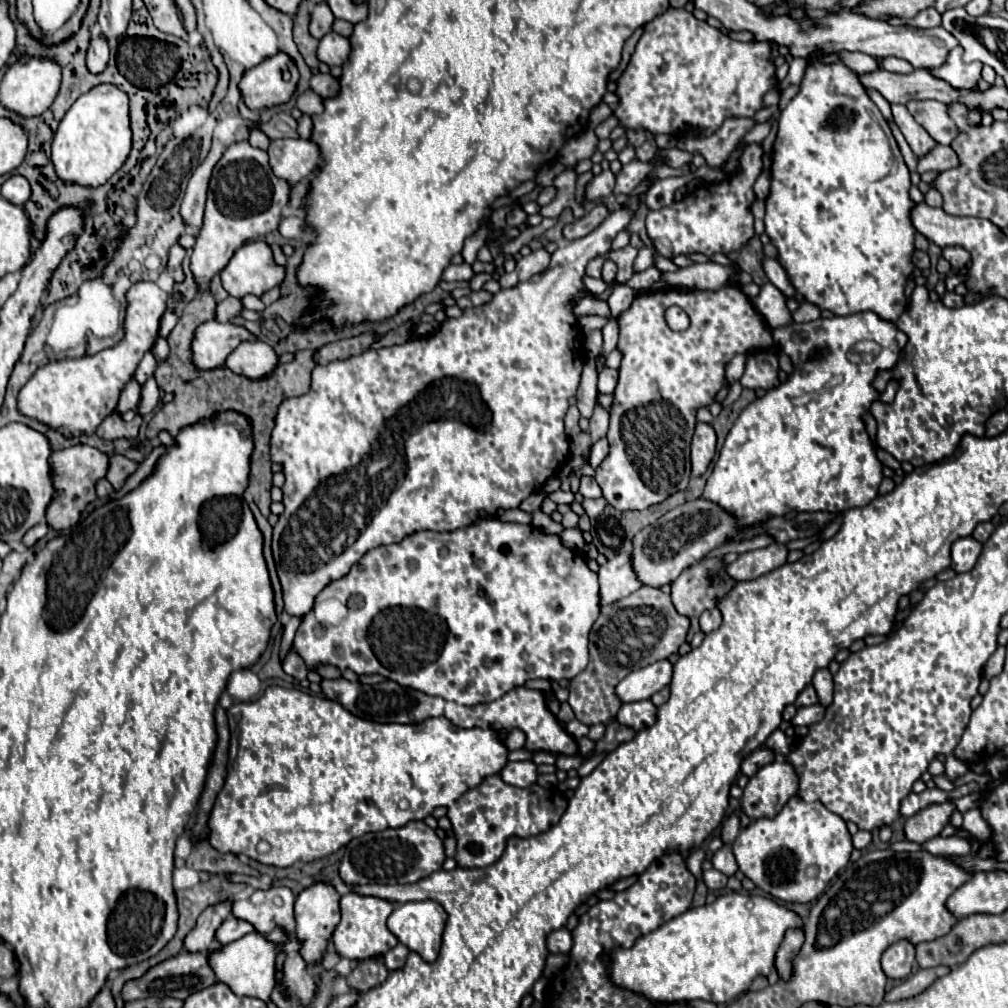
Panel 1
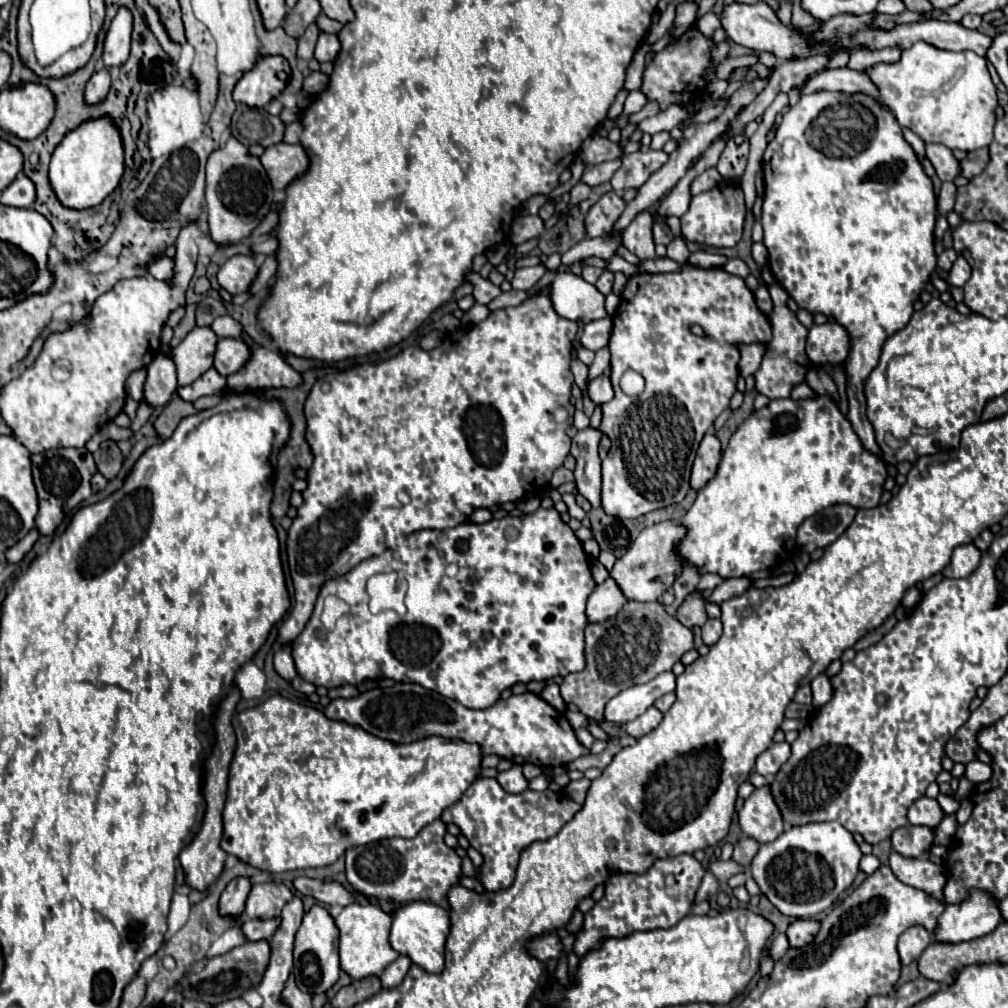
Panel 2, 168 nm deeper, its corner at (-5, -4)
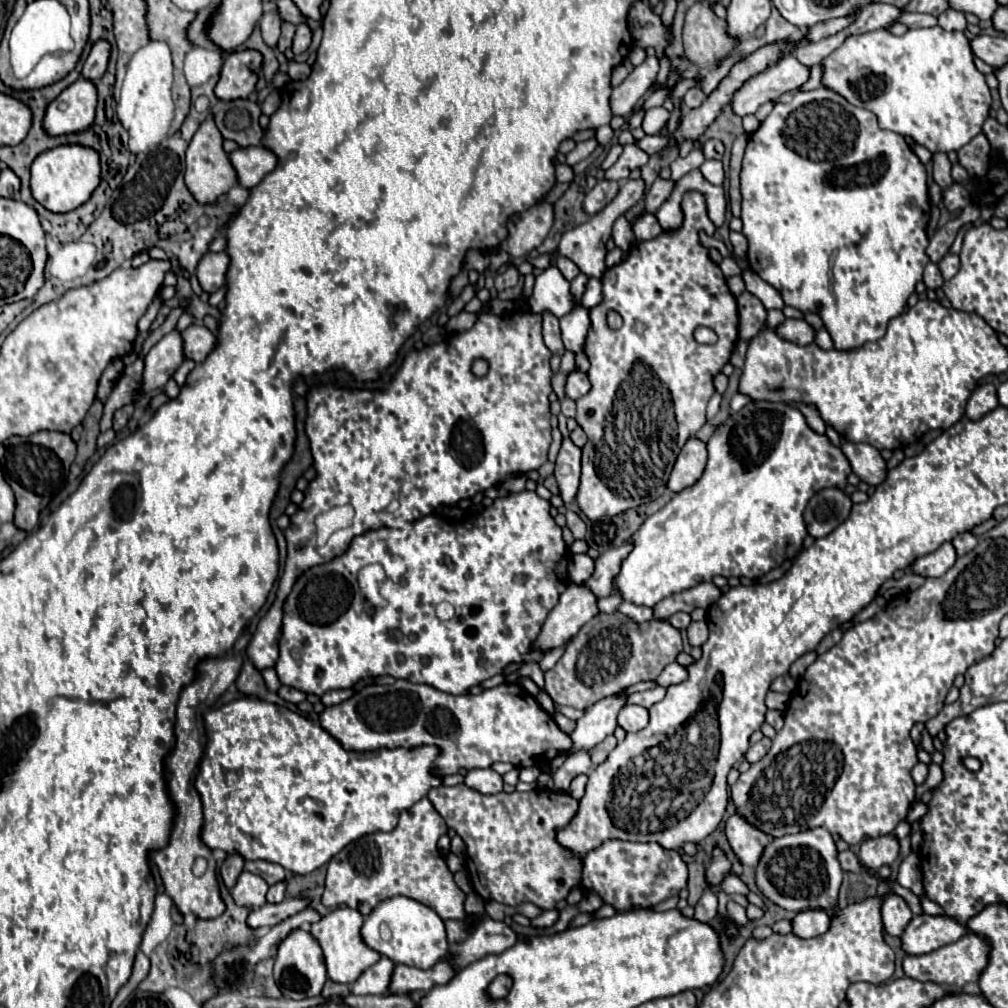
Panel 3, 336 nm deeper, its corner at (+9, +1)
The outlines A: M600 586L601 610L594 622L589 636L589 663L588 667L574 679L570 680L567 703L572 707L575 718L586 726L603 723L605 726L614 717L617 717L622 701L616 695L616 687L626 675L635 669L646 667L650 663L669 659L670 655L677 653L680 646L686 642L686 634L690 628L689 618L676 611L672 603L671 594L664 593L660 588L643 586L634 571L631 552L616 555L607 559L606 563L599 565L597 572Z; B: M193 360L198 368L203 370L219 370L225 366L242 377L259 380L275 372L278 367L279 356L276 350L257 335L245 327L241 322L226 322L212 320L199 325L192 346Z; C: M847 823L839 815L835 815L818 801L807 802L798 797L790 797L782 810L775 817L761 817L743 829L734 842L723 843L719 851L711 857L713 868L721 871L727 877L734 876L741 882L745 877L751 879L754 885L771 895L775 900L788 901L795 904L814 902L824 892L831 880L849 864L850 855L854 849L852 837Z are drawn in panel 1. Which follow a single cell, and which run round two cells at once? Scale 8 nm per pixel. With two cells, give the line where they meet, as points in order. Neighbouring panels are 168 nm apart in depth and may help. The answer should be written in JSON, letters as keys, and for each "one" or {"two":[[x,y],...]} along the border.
{"A":{"two":[[643,586],[640,586],[623,598],[601,606]]},"B":{"two":[[259,340],[242,342],[225,359],[225,365]]},"C":{"two":[[731,844],[730,848],[738,867],[734,875]]}}

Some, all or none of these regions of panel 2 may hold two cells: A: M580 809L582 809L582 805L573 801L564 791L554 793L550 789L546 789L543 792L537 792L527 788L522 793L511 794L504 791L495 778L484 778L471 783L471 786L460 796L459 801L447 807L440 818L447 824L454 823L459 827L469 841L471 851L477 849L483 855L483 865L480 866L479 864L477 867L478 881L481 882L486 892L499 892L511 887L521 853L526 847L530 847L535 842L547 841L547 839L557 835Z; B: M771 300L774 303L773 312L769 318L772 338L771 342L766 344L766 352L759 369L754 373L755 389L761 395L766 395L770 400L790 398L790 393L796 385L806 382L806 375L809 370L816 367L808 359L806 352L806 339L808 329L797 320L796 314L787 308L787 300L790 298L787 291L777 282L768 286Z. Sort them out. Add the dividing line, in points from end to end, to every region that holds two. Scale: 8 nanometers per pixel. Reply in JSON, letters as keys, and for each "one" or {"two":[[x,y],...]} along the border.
{"A":"one","B":"one"}

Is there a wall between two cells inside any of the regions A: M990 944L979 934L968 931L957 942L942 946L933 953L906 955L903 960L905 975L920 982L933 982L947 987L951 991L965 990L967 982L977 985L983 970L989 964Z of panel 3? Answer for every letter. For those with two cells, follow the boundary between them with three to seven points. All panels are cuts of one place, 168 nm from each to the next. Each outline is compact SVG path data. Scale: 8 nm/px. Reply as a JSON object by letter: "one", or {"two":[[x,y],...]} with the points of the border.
{"A":"one"}

